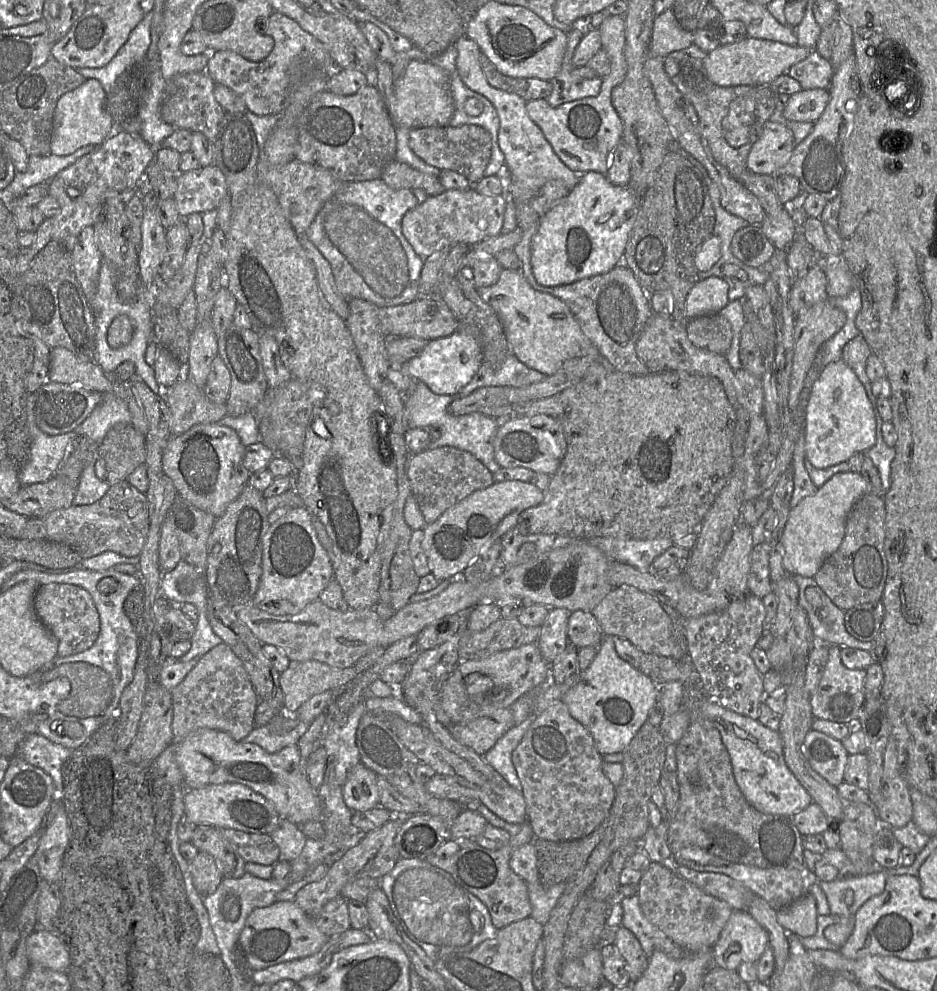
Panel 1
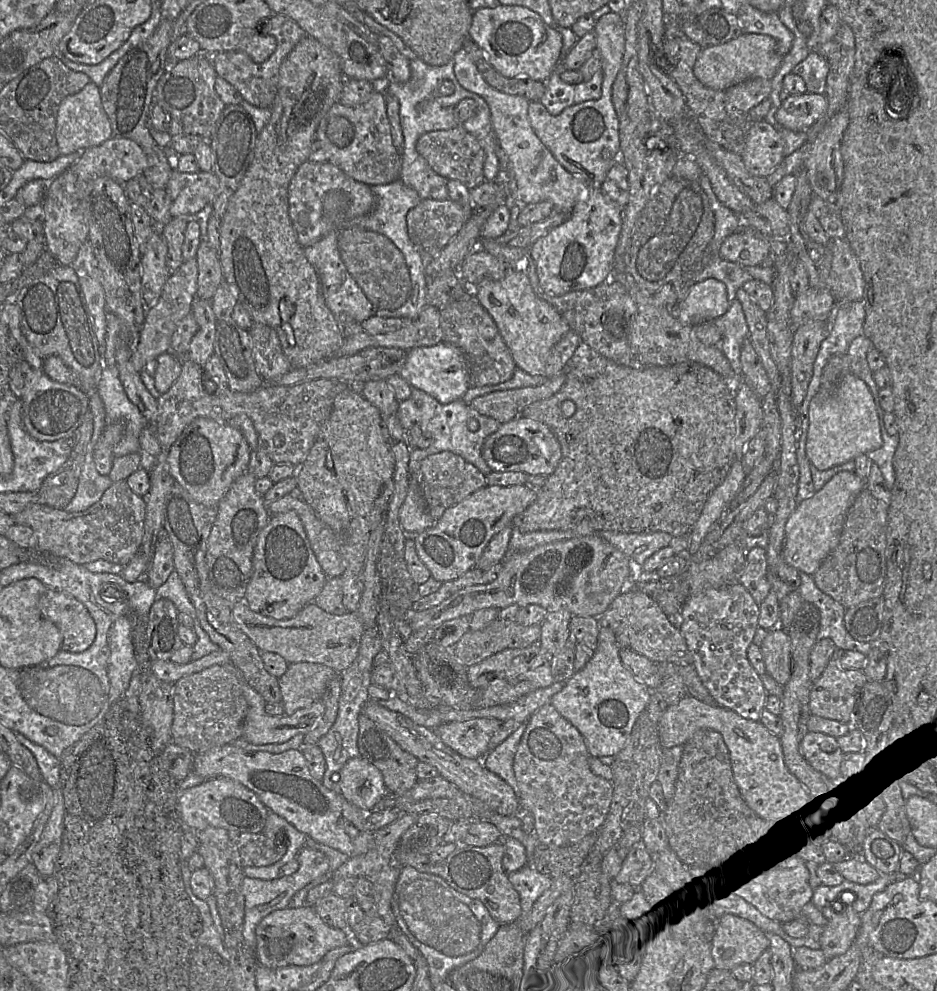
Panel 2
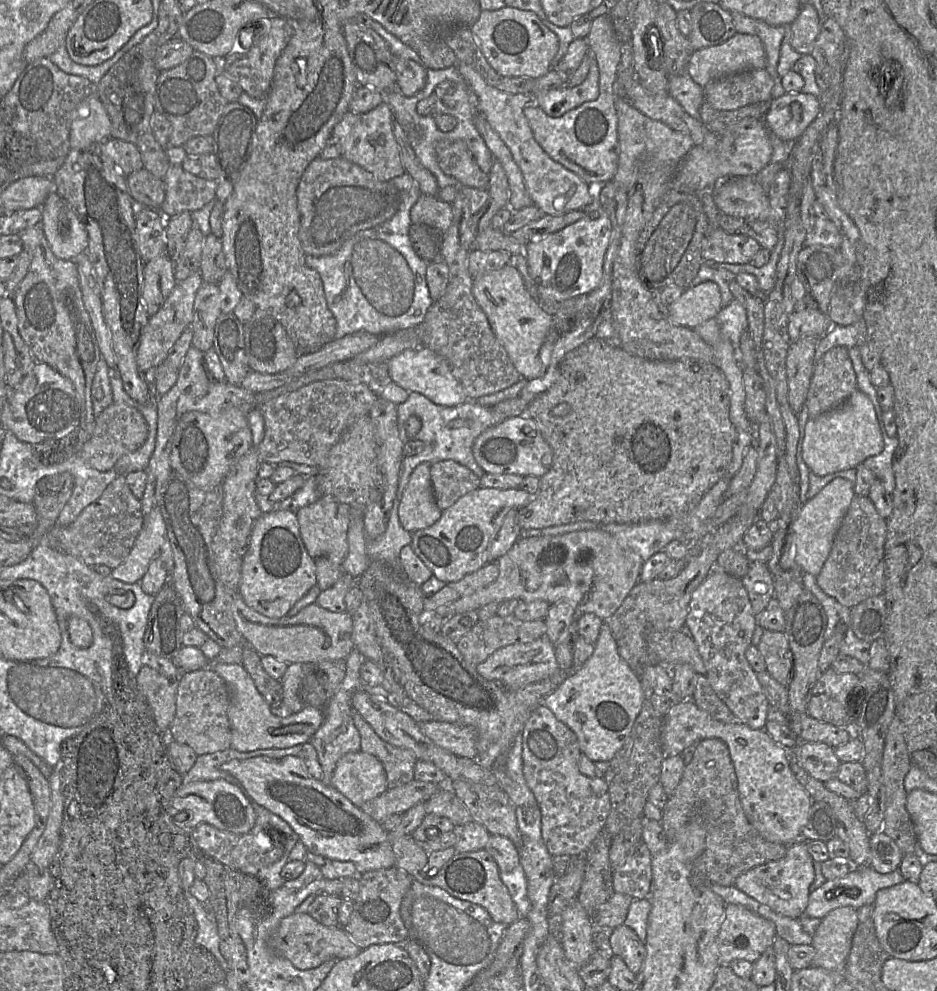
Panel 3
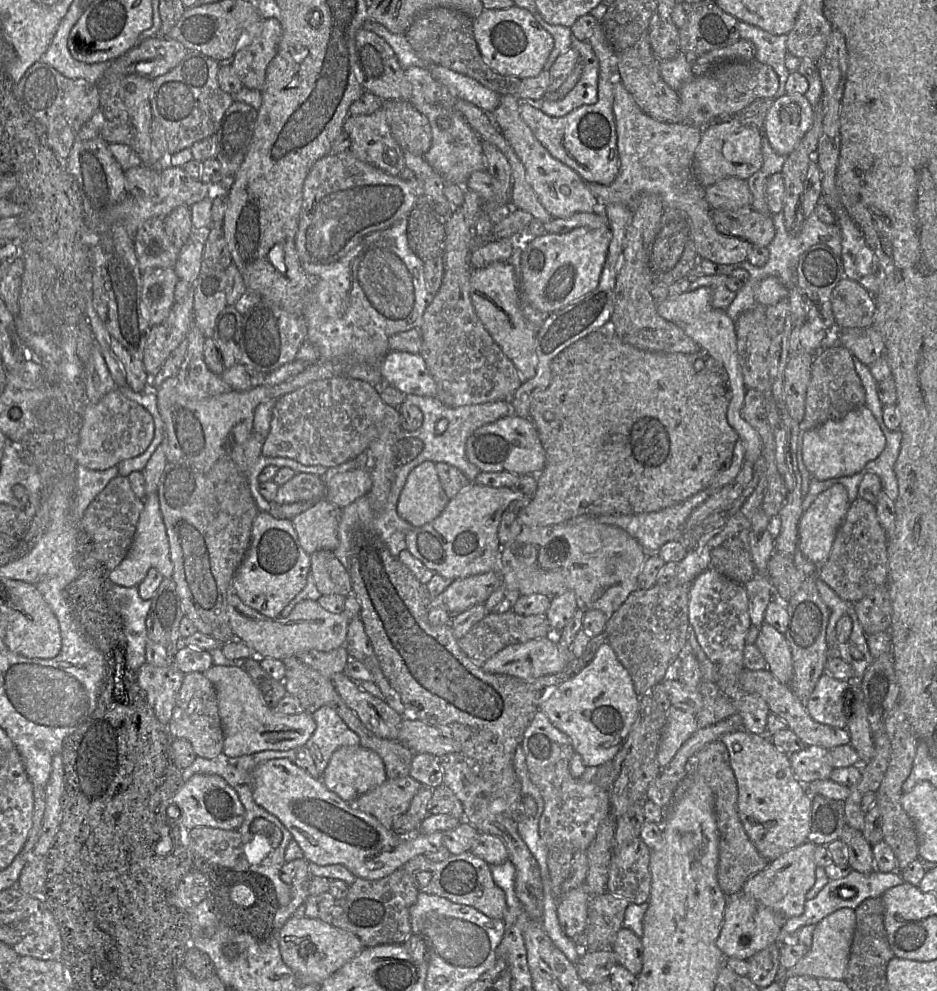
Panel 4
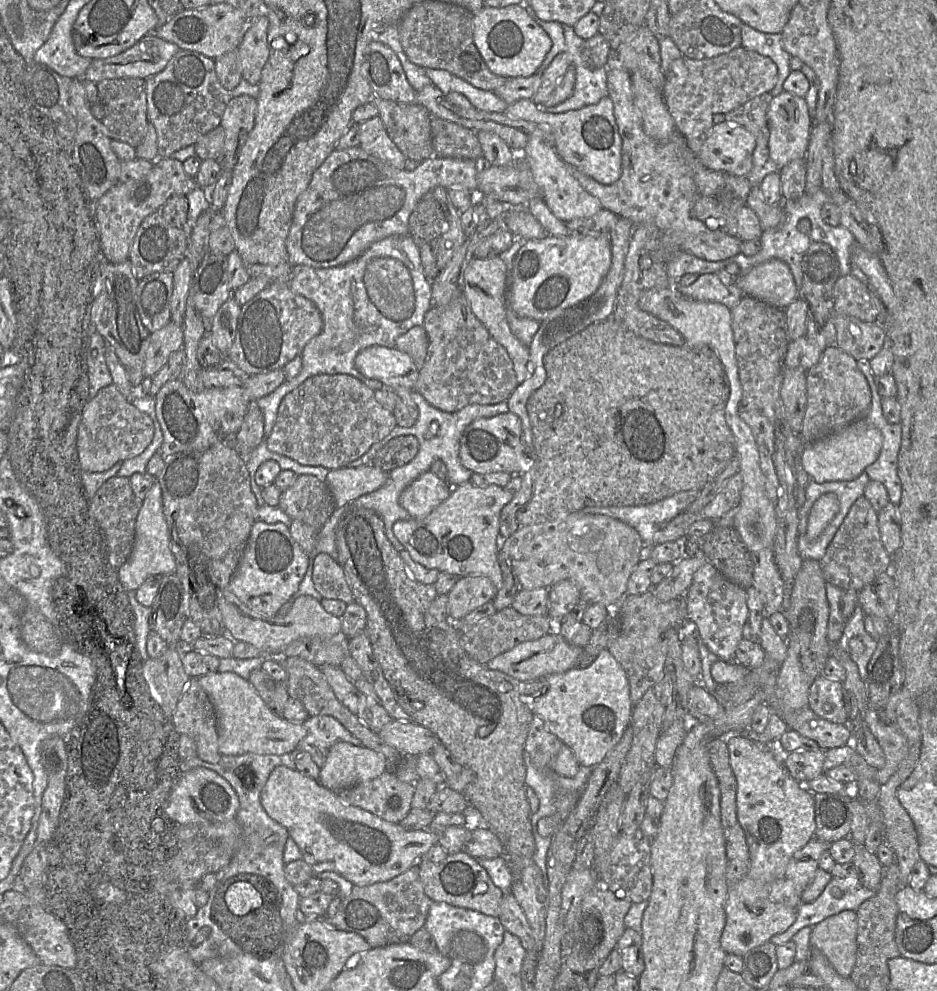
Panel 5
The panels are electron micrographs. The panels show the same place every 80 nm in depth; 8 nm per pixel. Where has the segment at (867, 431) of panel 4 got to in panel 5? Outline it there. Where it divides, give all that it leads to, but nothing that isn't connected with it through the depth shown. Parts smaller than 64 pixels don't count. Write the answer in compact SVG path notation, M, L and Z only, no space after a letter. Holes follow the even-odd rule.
M862 418L829 436L805 445L800 461L810 479L816 483L851 481L877 460L882 443L881 432L866 418Z

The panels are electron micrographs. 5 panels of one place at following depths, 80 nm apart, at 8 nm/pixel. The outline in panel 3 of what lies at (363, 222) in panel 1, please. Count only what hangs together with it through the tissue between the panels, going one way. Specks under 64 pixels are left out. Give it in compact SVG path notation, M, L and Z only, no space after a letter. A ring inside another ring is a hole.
M408 173L390 180L401 193L398 211L388 221L359 231L332 255L306 255L305 262L320 275L327 306L336 319L335 339L356 332L383 336L420 325L434 301L426 282L427 262L414 251L409 237L410 210L421 196L418 182Z

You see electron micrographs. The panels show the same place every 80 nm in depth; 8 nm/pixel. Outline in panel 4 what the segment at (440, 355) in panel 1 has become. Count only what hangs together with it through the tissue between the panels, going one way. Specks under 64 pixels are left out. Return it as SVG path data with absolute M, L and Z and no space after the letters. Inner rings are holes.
M388 351L378 369L386 384L407 395L436 396L436 383L420 353Z

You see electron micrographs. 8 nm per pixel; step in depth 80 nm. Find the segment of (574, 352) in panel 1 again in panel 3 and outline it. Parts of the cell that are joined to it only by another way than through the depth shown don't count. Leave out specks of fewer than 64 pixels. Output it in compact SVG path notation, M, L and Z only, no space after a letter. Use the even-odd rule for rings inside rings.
M510 263L474 278L473 294L522 378L531 380L539 376L540 348L550 329L552 314L544 310L531 296L517 267Z

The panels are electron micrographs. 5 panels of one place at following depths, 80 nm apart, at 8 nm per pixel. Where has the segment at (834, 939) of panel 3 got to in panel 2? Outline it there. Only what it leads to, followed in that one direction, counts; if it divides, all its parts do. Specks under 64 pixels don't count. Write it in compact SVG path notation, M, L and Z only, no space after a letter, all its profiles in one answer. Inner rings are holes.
M851 906L835 912L823 927L820 936L820 949L827 960L844 954L852 945L861 923L861 914Z

